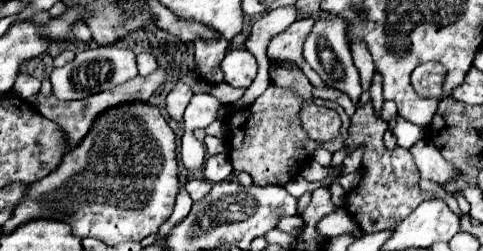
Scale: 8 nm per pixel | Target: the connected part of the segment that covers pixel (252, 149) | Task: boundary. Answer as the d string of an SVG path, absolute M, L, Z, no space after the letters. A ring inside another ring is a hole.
M270 85L248 109L236 113L244 117L242 123L234 123L232 119L228 121L228 145L230 145L230 161L234 167L234 173L246 171L254 179L254 183L282 183L286 185L294 173L300 171L302 159L310 159L310 153L318 149L320 145L316 141L309 139L302 131L299 119L299 111L302 101L292 93L290 89L280 89ZM296 153L304 153L302 159L296 159Z

